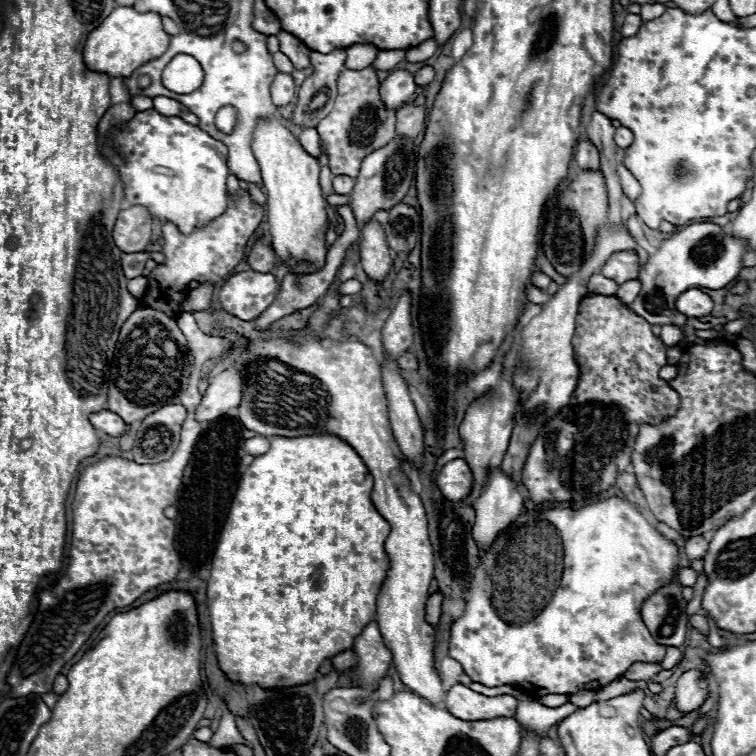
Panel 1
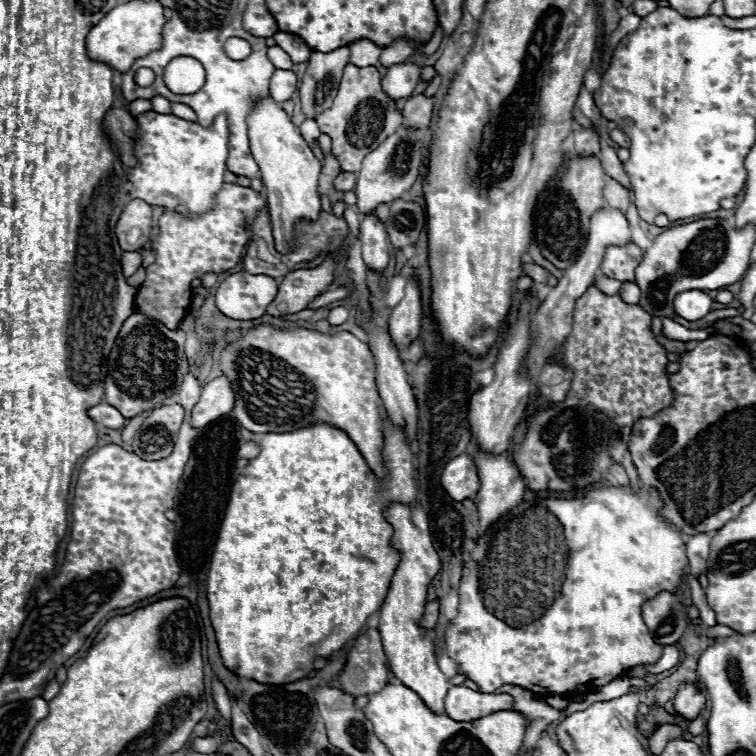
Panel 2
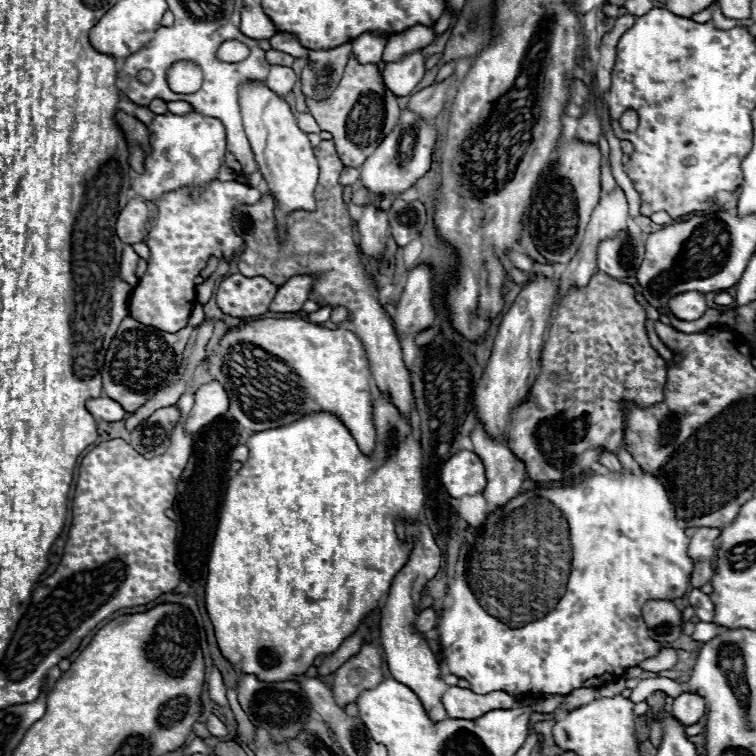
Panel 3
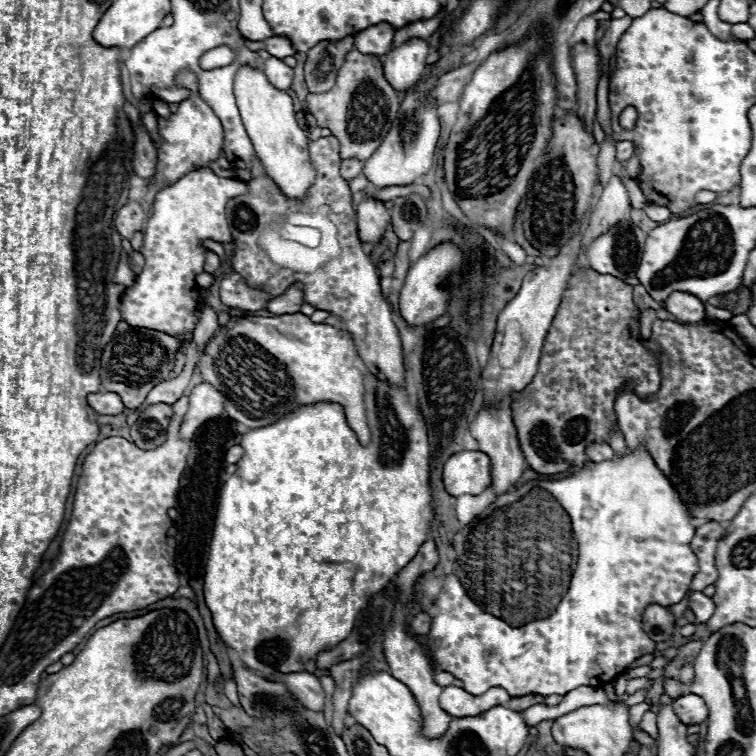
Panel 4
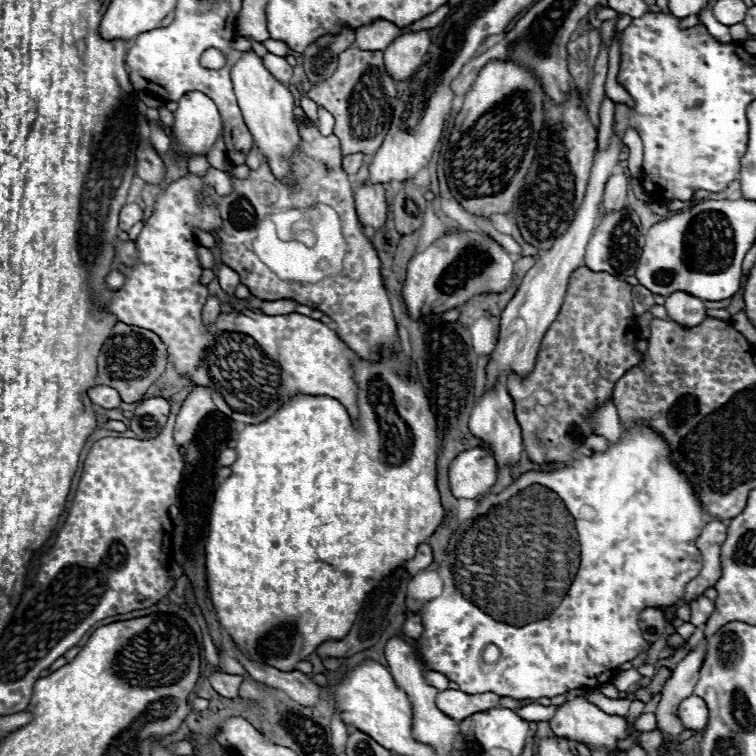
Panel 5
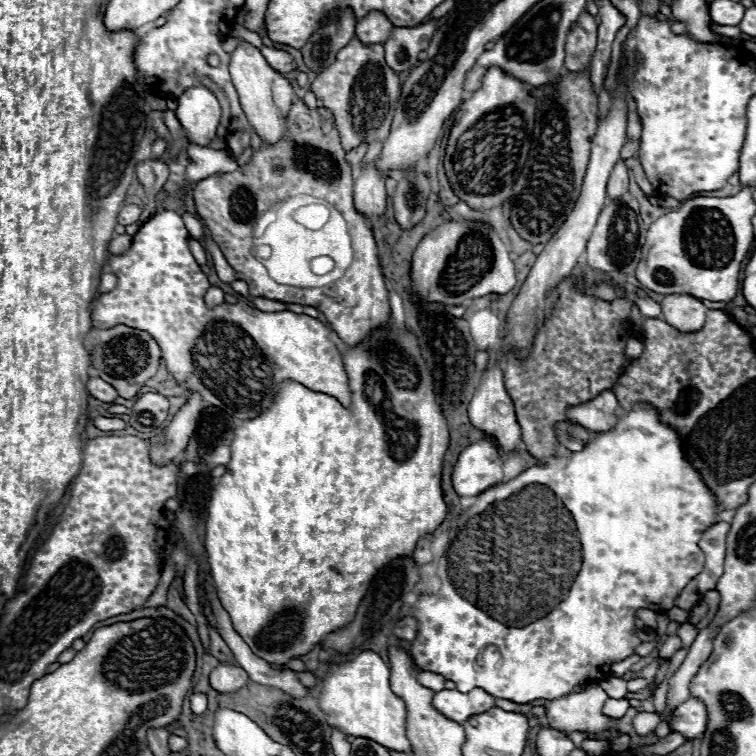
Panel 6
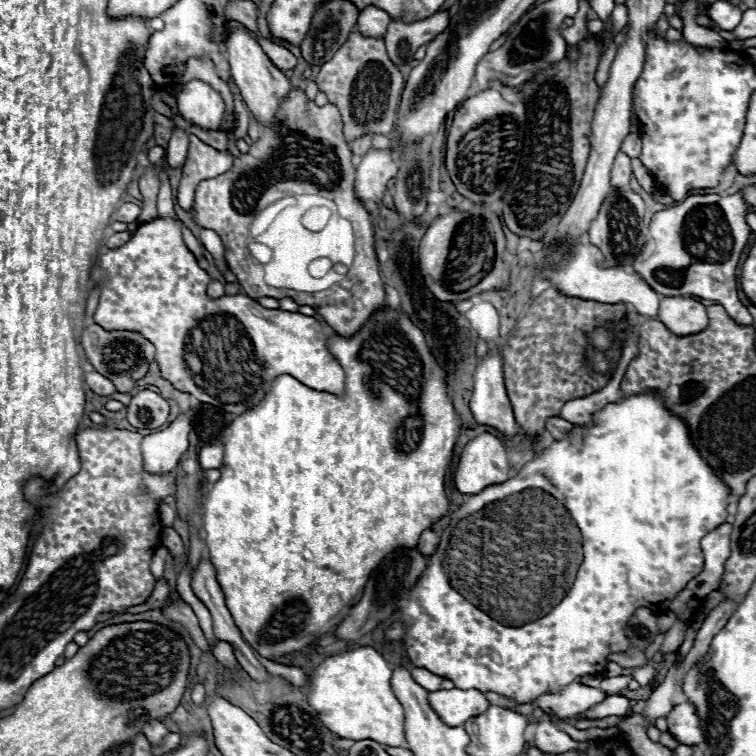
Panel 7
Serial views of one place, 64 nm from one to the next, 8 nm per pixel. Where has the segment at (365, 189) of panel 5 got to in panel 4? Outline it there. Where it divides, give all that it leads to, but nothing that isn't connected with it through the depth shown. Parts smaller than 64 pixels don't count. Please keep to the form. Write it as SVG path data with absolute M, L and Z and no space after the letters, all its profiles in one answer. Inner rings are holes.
M360 200L358 204L358 236L364 244L378 244L390 224L388 210L380 200Z

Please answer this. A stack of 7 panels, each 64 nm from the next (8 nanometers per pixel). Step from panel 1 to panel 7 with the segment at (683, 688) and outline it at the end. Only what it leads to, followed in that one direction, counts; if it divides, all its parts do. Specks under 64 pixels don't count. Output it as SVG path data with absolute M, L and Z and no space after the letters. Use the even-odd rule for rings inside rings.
M682 702L672 708L672 712L666 716L668 720L668 732L680 740L682 744L696 746L704 740L702 728L700 728L700 716L692 704Z

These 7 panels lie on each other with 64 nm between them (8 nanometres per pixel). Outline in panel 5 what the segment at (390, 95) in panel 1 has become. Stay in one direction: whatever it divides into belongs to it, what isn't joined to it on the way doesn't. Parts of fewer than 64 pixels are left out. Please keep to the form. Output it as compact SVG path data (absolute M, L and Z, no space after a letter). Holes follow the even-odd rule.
M406 32L400 34L386 50L384 50L384 66L394 82L404 82L420 70L424 64L424 54L430 48L428 32Z

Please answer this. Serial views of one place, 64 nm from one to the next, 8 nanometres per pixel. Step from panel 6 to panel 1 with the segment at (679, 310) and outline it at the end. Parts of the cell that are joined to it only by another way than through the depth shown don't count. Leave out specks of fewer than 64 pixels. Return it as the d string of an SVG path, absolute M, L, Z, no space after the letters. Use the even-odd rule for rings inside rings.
M690 288L678 296L676 308L686 316L708 316L712 312L712 298L698 288Z

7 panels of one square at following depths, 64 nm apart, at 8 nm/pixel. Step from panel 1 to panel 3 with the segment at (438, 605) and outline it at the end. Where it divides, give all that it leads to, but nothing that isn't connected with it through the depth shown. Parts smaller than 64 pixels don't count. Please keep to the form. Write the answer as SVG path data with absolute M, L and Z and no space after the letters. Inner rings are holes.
M426 608L420 612L420 616L416 618L416 628L420 632L428 632L436 626L436 610L434 608Z

